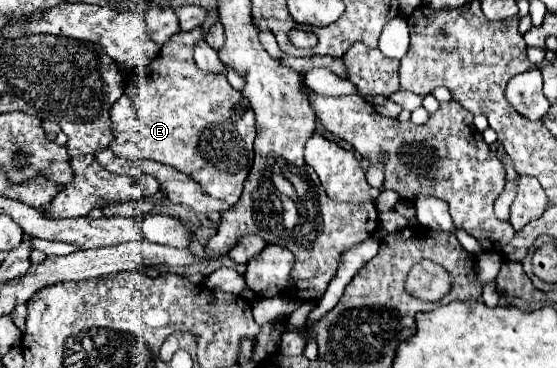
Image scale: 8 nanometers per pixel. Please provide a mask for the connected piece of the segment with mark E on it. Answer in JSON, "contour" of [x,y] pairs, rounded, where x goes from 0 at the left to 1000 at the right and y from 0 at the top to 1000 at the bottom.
{"contour":[[[348,79],[338,90],[309,95],[291,128],[287,149],[262,182],[244,182],[226,209],[226,236],[219,264],[201,285],[201,389],[197,405],[230,438],[273,432],[305,448],[341,486],[359,497],[359,508],[384,541],[420,557],[438,514],[438,492],[452,454],[452,389],[460,372],[460,323],[442,264],[417,242],[402,204],[359,193],[345,160],[348,106],[363,106],[366,84]]]}

